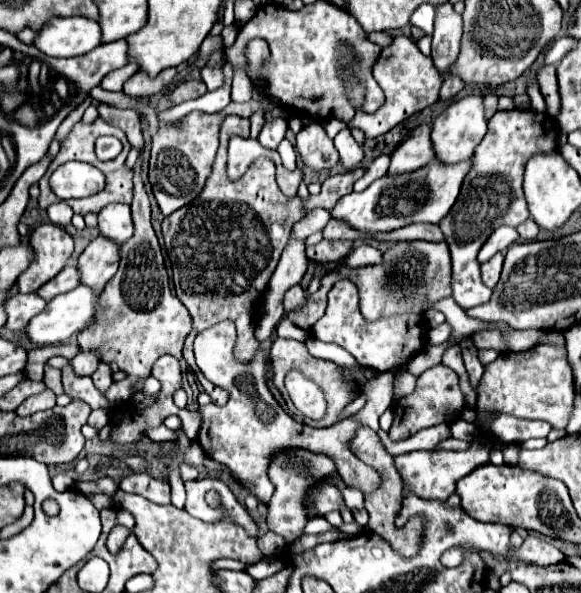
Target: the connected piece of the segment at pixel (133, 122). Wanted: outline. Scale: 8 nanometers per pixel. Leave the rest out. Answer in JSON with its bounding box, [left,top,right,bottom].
[97,105,143,147]

